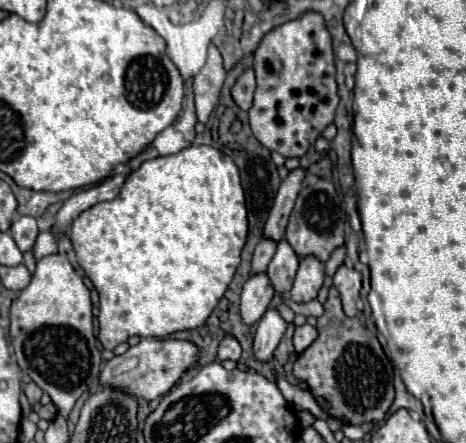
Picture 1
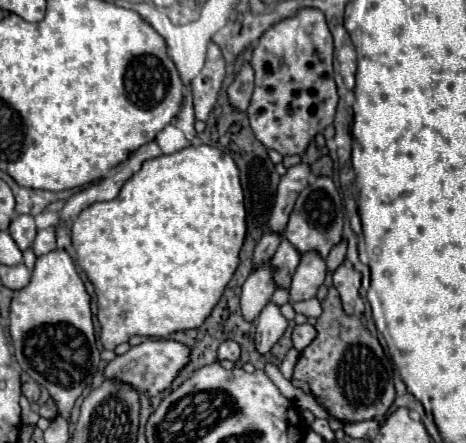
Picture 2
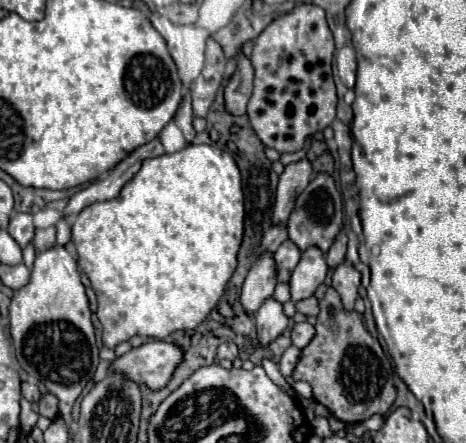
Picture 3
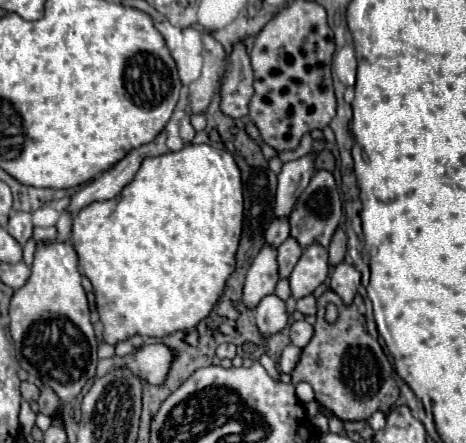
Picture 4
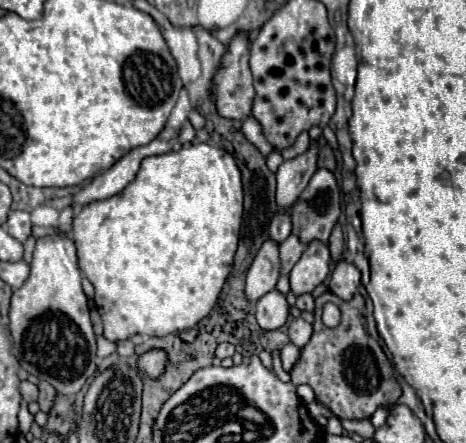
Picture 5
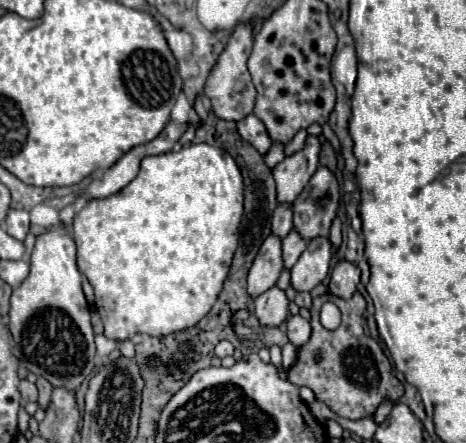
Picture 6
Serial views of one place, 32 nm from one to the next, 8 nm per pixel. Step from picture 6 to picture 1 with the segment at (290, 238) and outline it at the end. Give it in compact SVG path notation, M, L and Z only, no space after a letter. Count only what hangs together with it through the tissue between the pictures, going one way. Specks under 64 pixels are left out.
M280 240L276 254L268 264L268 276L272 280L274 290L284 292L284 294L290 292L292 280L294 280L296 270L298 270L298 262L300 262L300 258L292 250L292 246L286 240Z

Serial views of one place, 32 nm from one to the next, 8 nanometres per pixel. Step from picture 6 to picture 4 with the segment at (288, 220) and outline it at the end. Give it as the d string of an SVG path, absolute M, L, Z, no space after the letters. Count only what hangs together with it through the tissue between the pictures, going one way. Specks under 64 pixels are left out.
M274 218L272 224L270 224L268 230L266 230L266 242L276 248L276 246L280 246L288 236L290 236L288 218Z

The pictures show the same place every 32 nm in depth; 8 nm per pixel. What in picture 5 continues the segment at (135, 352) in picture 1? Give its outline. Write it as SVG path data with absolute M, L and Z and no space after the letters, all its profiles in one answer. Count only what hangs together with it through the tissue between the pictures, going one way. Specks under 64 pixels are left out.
M150 350L136 358L136 366L140 370L146 370L150 376L160 376L166 366L166 354L162 350Z

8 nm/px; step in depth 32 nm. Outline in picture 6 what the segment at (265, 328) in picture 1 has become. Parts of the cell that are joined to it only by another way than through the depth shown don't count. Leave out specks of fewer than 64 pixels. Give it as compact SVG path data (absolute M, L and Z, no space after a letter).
M278 286L262 292L254 298L256 316L264 326L280 326L288 316L288 296Z

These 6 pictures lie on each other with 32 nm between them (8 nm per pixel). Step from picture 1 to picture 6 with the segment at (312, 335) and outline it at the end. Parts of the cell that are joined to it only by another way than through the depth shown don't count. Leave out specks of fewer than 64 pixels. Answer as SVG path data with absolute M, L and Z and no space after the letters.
M300 314L298 316L290 316L286 320L286 334L288 334L288 340L294 344L294 346L300 346L304 342L308 342L308 336L310 336L310 322L306 318L302 318Z

